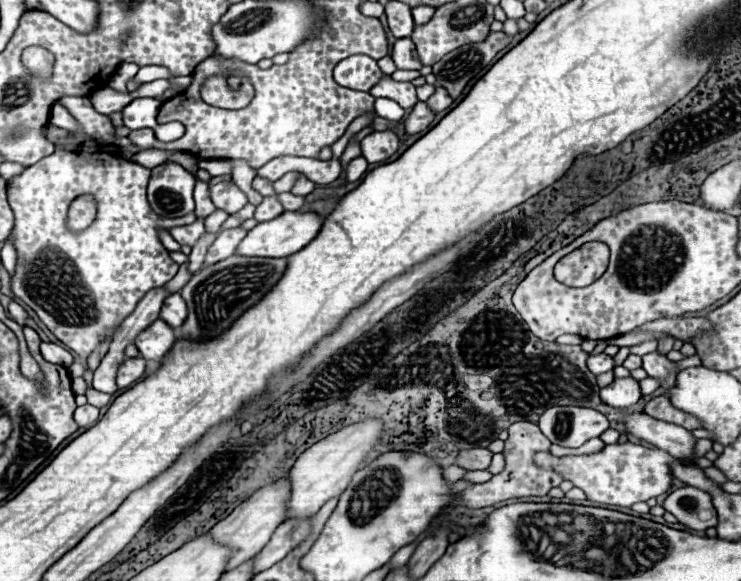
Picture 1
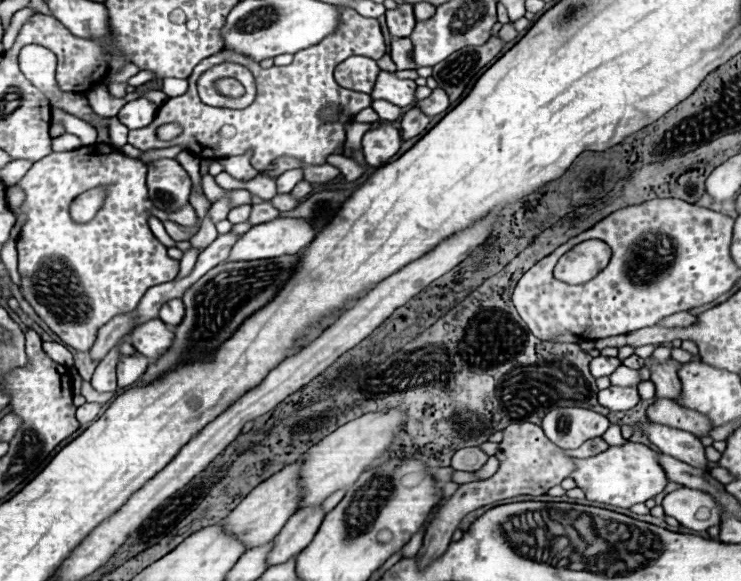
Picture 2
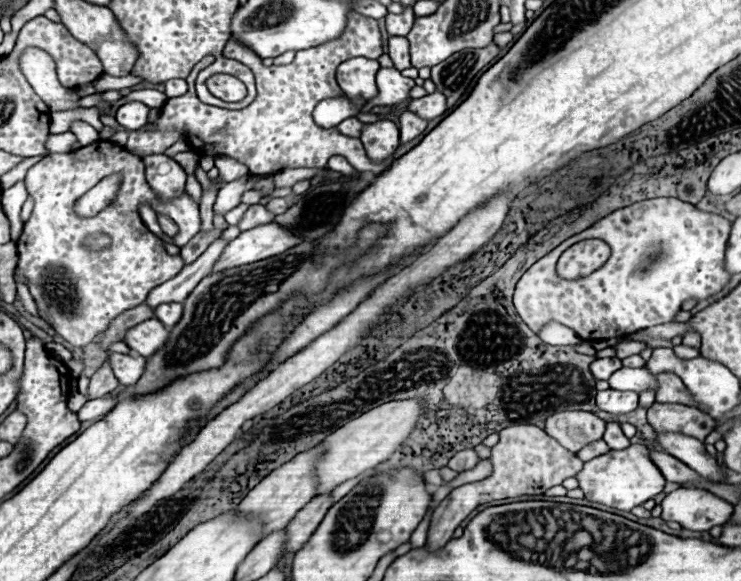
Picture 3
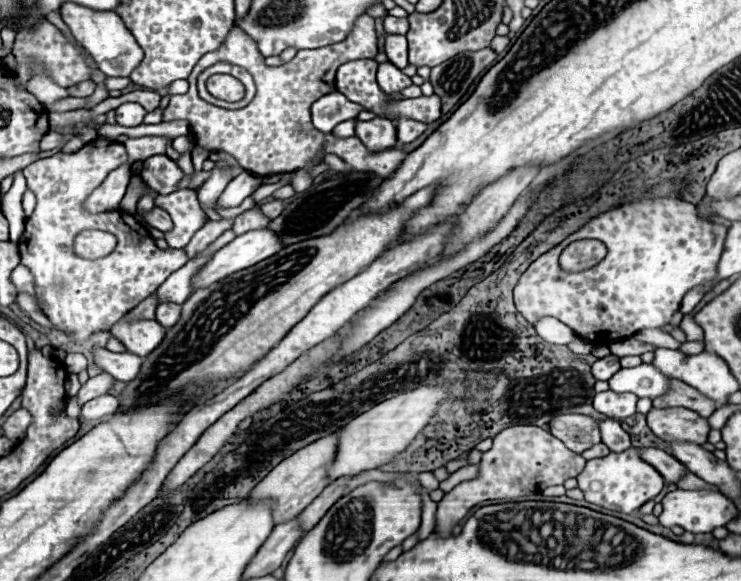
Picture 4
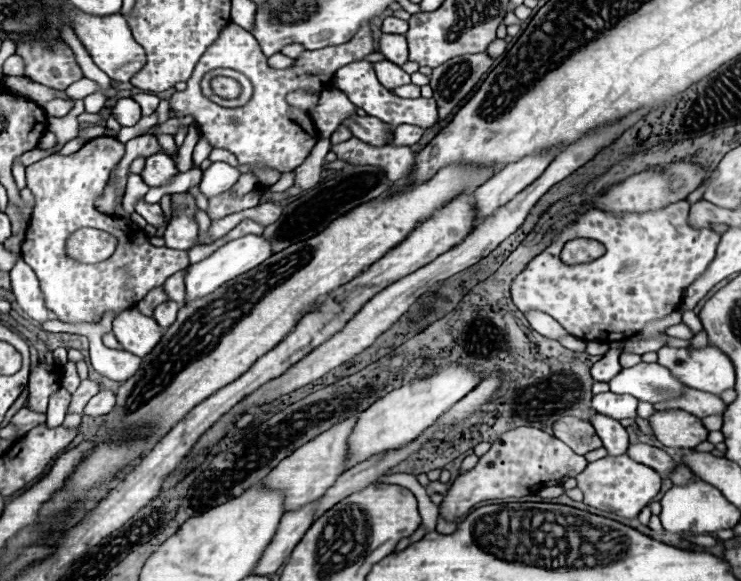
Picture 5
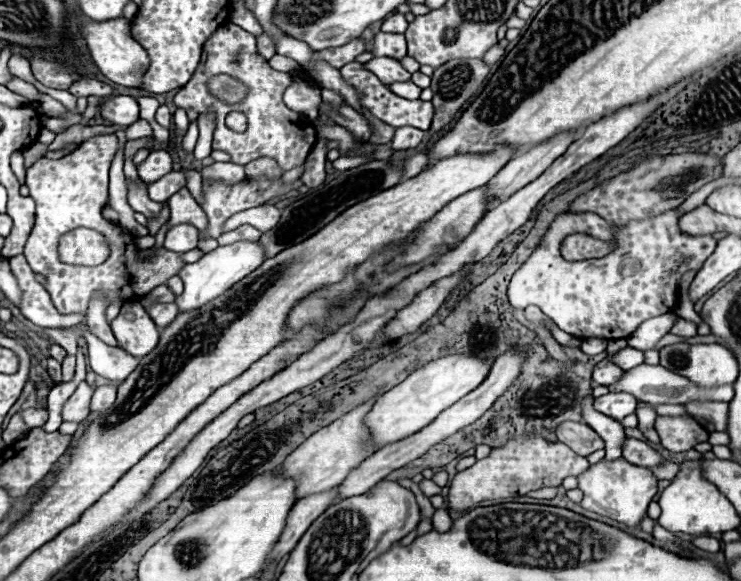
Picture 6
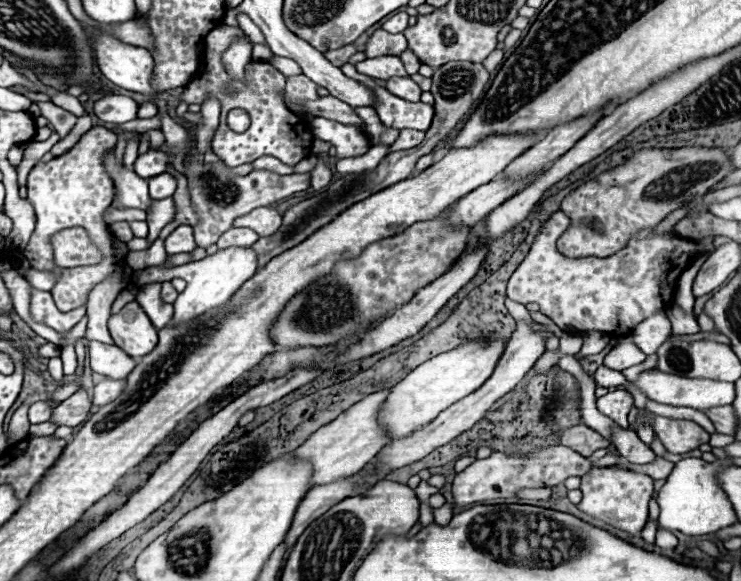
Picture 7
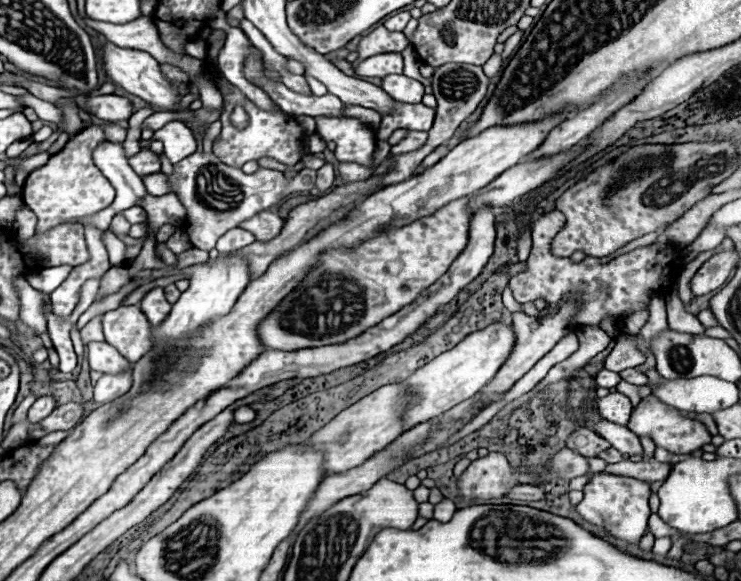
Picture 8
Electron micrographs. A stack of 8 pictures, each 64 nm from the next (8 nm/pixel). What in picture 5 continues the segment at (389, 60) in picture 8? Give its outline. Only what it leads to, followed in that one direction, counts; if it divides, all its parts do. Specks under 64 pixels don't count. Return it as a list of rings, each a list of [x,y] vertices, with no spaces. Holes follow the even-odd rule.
[[[386,60],[374,62],[374,72],[376,72],[378,80],[382,82],[382,86],[386,86],[388,90],[410,84],[410,74],[406,74],[400,66],[394,66],[394,62],[386,62]]]

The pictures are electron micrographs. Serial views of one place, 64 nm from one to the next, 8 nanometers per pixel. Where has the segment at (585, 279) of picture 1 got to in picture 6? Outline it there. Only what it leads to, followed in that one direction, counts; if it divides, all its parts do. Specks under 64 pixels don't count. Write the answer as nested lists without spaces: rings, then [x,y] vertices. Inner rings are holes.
[[[568,234],[564,238],[560,250],[566,260],[588,260],[588,258],[602,258],[614,250],[614,242],[604,242],[600,238],[588,234]]]

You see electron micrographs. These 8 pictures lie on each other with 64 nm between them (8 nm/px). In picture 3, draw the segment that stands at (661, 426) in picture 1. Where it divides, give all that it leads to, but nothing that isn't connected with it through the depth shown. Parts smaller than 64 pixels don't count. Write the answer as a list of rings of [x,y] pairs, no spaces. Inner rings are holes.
[[[658,434],[658,442],[668,454],[678,458],[686,466],[690,466],[702,478],[712,480],[712,482],[720,482],[720,484],[724,482],[724,466],[720,466],[706,452],[702,442],[698,442],[690,436],[682,436],[682,434]]]

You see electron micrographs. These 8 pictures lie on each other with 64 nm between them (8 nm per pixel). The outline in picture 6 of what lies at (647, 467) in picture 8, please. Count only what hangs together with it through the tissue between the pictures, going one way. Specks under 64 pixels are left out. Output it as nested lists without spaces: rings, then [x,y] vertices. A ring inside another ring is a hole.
[[[666,460],[660,466],[650,468],[650,472],[654,472],[654,476],[658,476],[658,480],[672,480],[678,474],[678,464]]]

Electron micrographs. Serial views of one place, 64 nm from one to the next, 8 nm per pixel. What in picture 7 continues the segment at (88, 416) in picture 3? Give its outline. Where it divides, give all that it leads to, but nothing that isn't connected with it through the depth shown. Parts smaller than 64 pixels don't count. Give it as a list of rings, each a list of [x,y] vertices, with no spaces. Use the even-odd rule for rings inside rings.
[[[106,378],[106,380],[98,382],[98,384],[94,386],[94,404],[96,404],[96,406],[110,404],[114,398],[118,398],[118,394],[122,394],[124,388],[126,388],[126,380]]]

